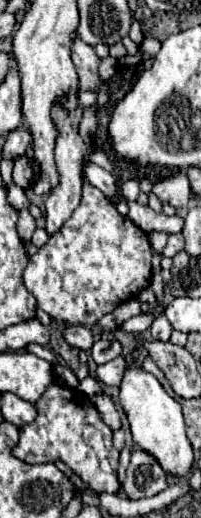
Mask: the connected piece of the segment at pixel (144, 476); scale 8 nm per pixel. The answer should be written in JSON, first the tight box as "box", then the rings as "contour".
{"box":[123,449,167,499],"contour":[[[135,449],[127,467],[127,479],[123,491],[129,499],[143,499],[161,493],[167,487],[167,473],[149,453]]]}

